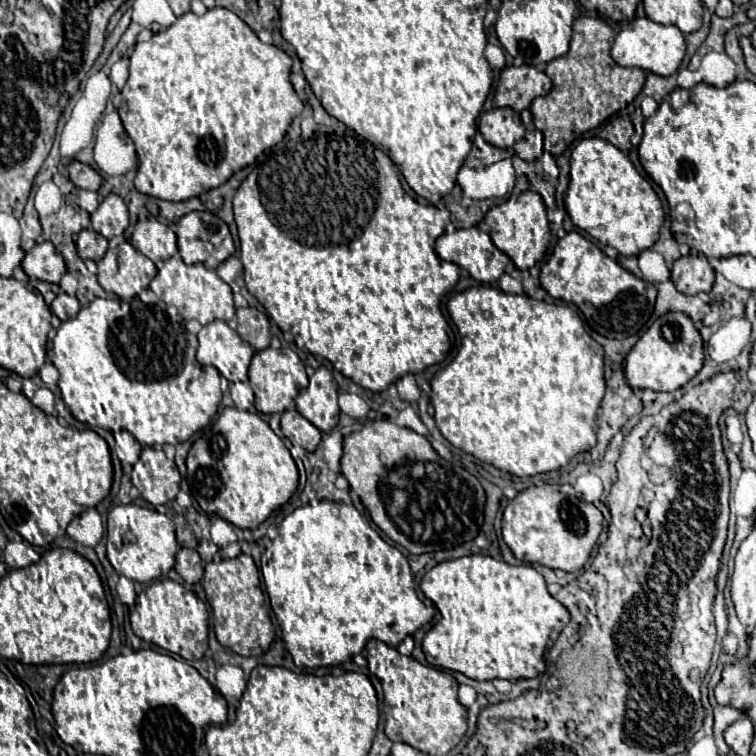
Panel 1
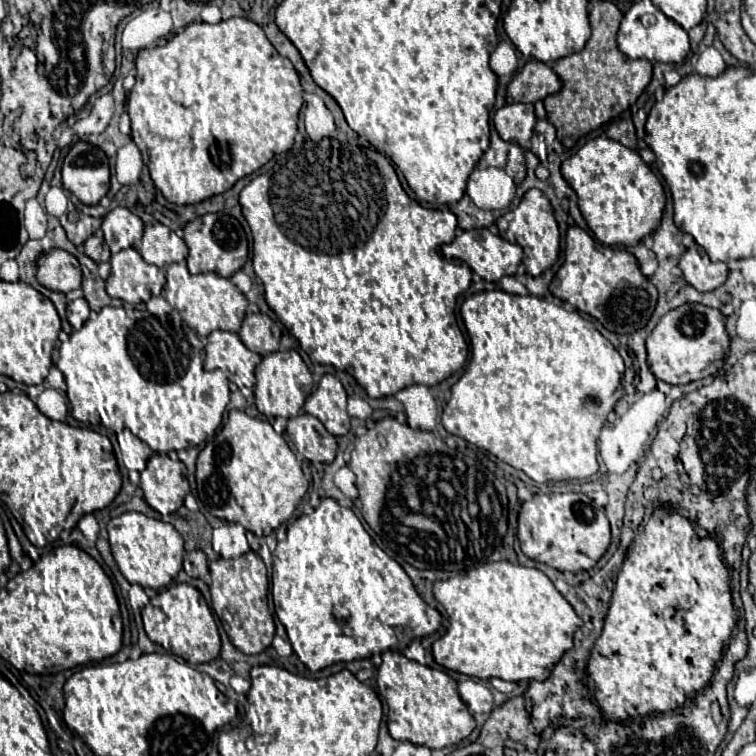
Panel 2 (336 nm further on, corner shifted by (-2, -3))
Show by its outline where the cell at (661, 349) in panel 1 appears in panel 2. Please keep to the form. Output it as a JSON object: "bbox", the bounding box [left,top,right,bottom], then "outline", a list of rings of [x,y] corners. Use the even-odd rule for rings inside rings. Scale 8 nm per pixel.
{"bbox":[646,304,730,386],"outline":[[[682,304],[666,312],[646,338],[646,360],[650,372],[658,380],[678,386],[716,374],[718,368],[724,364],[728,344],[730,338],[722,322],[720,310],[708,308],[704,304]]]}

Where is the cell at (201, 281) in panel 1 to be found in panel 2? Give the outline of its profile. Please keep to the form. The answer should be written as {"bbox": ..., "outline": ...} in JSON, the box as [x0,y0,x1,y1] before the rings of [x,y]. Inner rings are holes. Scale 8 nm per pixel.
{"bbox":[162,262,248,338],"outline":[[[176,262],[166,268],[166,284],[162,288],[162,296],[168,300],[168,304],[176,310],[176,316],[180,318],[180,320],[169,320],[171,327],[168,332],[172,334],[172,324],[176,326],[188,324],[202,338],[206,338],[214,330],[226,330],[226,332],[240,330],[240,324],[244,320],[244,310],[248,306],[246,296],[230,282],[230,278],[222,278],[214,272],[190,274],[184,262]]]}

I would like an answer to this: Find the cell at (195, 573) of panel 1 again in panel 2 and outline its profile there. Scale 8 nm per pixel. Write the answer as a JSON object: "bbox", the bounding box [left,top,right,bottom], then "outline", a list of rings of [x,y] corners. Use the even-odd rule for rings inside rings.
{"bbox":[183,550,209,579],"outline":[[[202,550],[187,553],[183,560],[183,570],[195,579],[201,579],[209,572],[208,559]]]}

